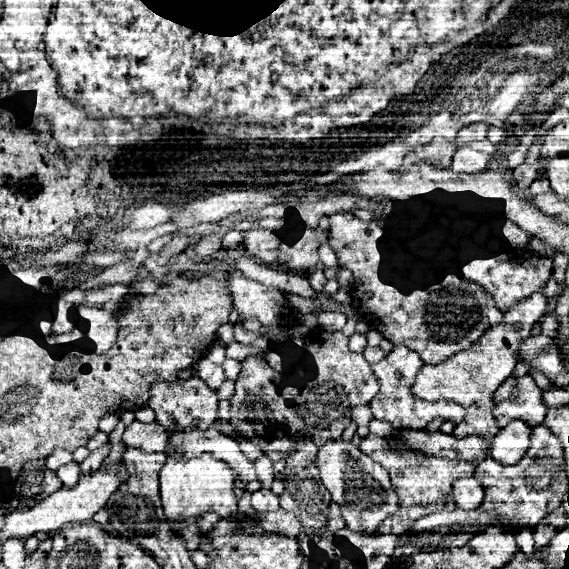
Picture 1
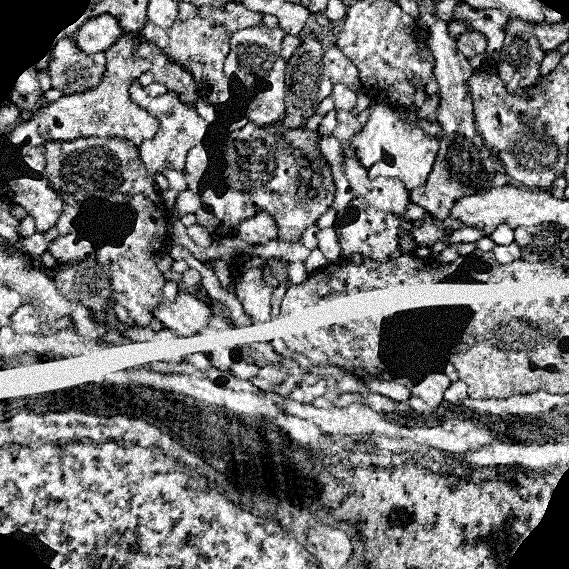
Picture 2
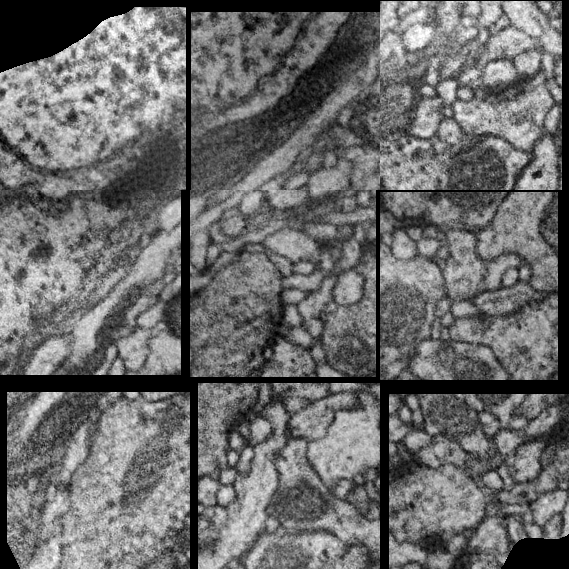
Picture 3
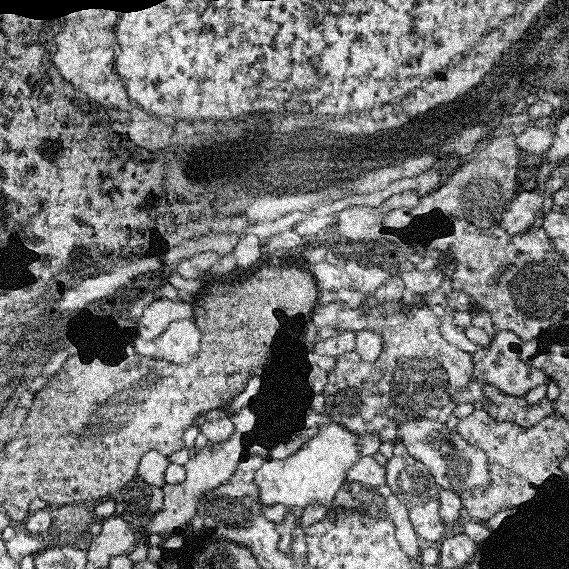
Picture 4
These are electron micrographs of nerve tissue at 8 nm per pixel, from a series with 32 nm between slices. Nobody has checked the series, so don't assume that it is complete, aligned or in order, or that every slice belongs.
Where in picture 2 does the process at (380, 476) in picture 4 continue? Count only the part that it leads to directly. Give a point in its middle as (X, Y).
(347, 122)

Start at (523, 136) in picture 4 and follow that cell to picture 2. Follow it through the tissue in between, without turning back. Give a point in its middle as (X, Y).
(4, 299)

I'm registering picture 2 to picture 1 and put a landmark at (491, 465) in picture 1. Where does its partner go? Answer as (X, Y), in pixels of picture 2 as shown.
(130, 23)

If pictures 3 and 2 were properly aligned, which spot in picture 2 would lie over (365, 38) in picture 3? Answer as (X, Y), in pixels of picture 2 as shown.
(31, 359)

